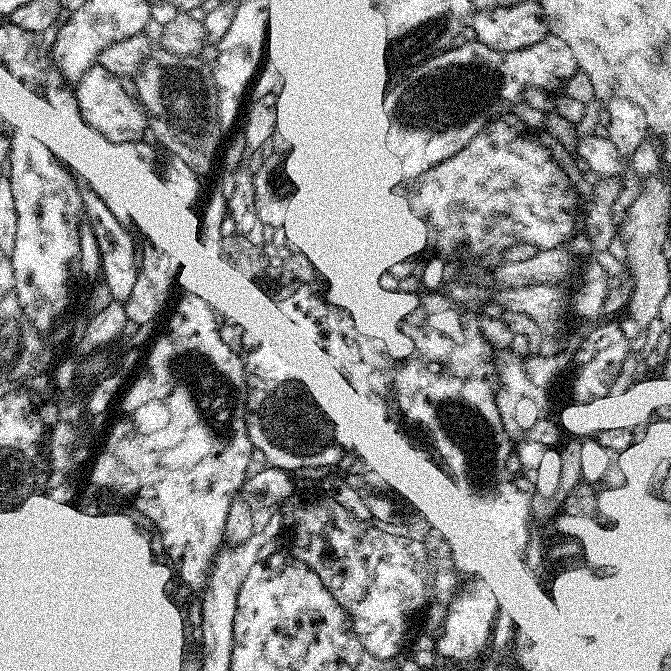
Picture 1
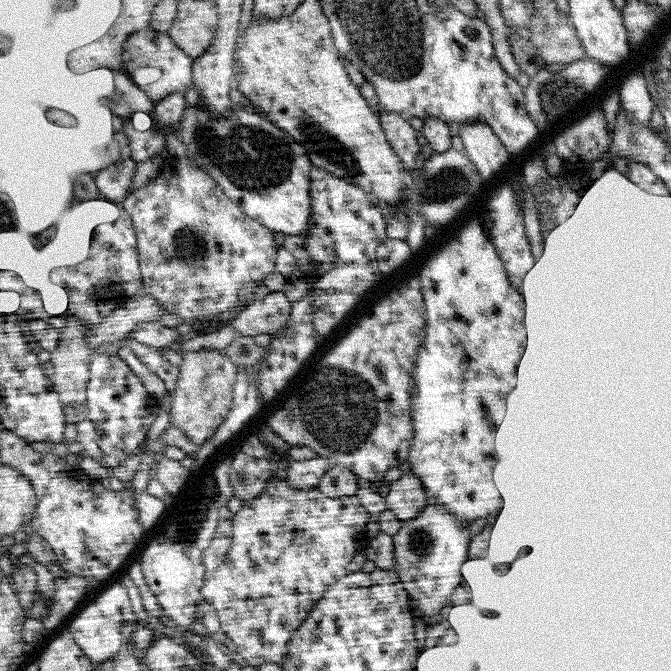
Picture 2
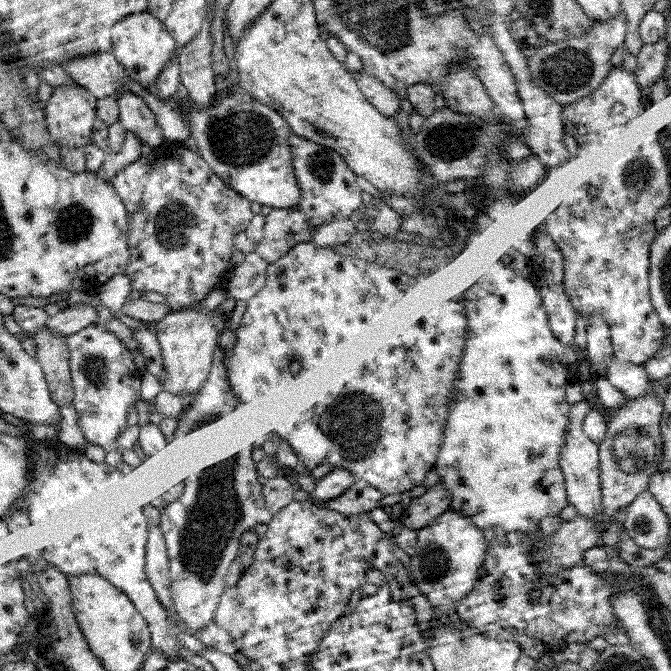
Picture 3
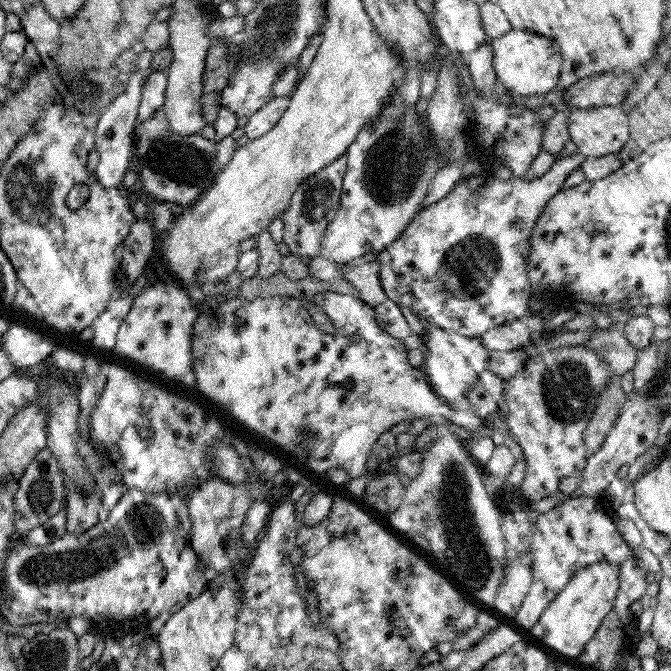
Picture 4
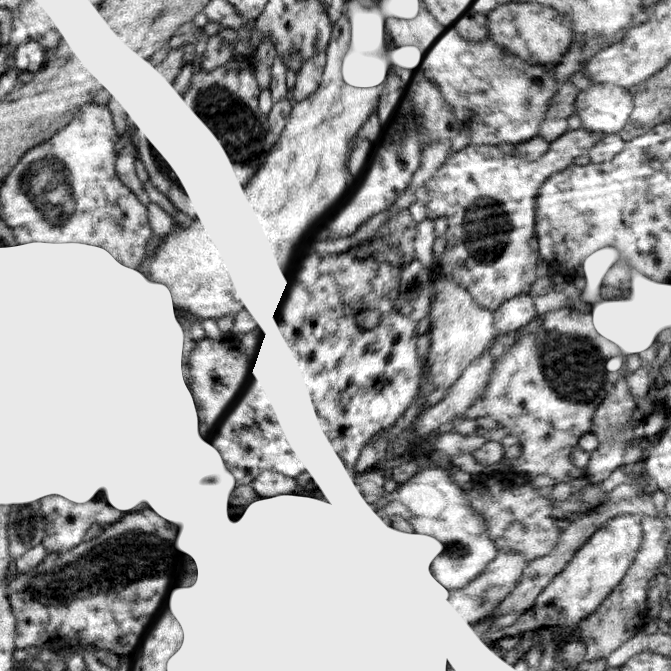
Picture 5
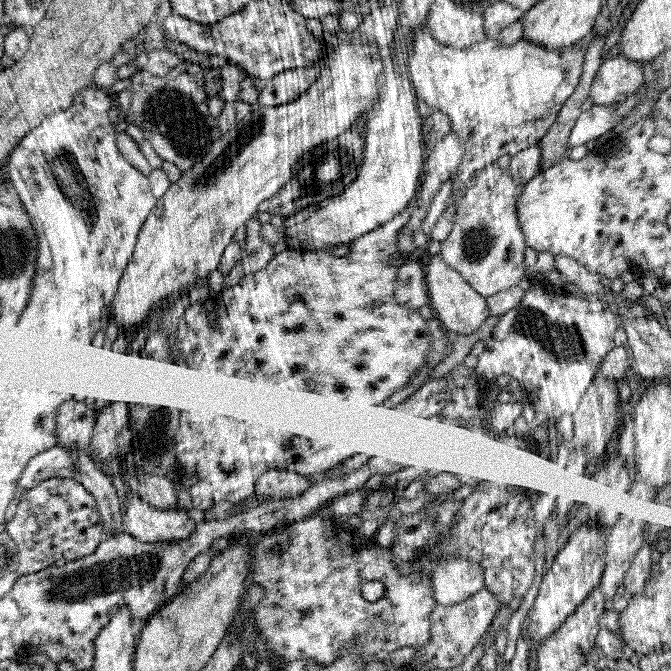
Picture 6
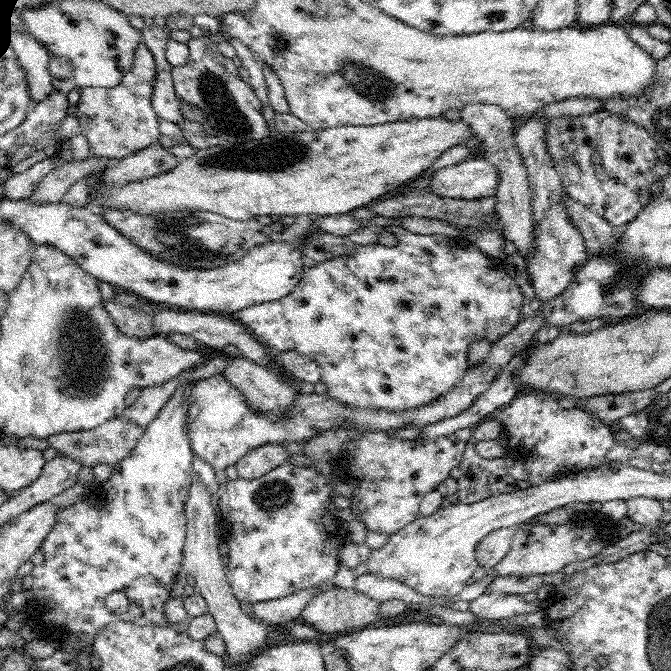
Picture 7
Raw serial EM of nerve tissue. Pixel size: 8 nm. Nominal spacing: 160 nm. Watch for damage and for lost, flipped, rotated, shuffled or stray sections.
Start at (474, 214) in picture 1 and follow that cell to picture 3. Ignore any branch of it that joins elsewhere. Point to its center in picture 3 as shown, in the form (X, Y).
(181, 223)

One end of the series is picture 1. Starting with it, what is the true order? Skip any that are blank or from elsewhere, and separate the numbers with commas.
1, 2, 3, 4, 5, 6, 7

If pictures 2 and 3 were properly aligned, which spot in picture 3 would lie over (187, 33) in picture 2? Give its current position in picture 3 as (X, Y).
(173, 18)

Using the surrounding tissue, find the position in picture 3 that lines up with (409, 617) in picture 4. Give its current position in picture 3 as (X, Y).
(278, 631)

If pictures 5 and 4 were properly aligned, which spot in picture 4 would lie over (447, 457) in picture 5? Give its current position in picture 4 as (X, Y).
(461, 453)

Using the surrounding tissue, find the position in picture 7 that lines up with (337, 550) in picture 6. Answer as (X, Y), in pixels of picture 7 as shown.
(514, 442)

